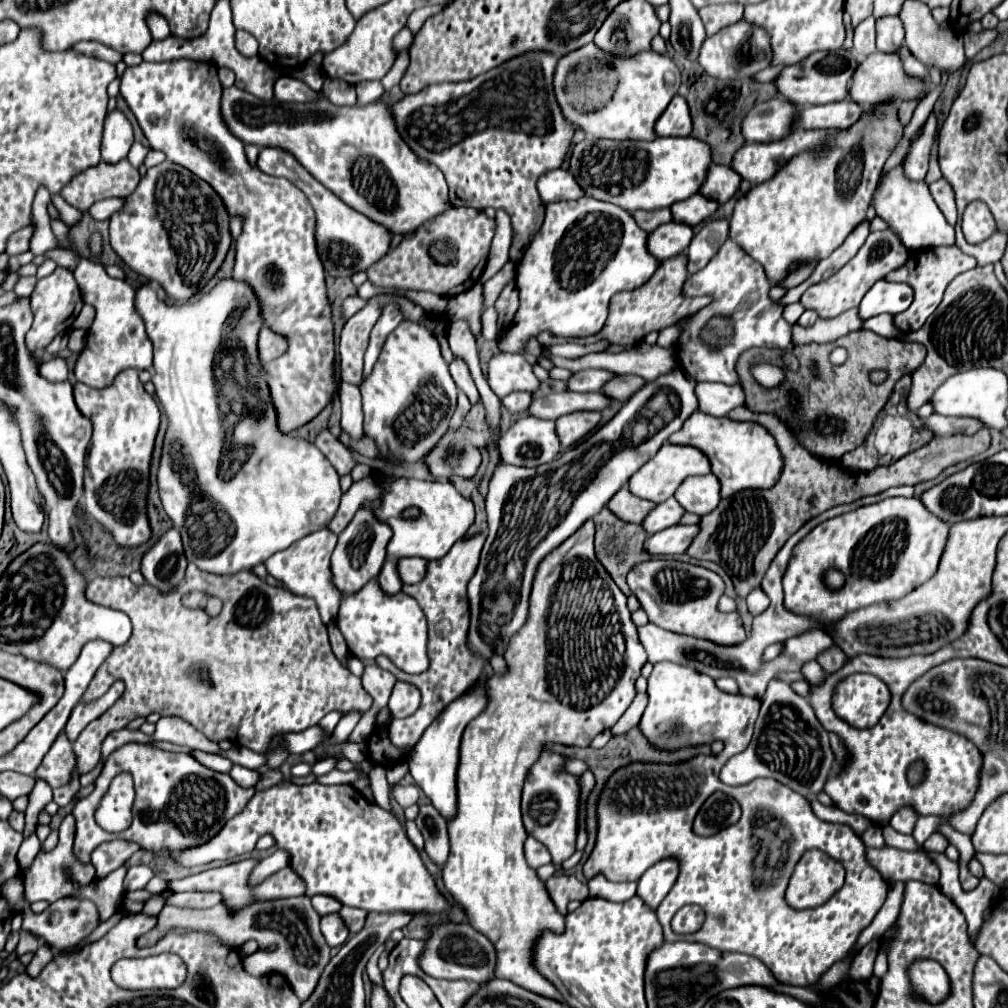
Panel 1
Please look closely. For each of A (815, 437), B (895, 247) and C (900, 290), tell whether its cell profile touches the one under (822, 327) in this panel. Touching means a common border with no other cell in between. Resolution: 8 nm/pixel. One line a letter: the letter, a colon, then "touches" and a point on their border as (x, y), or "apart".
A: touches (829, 341)
B: touches (837, 315)
C: touches (859, 315)

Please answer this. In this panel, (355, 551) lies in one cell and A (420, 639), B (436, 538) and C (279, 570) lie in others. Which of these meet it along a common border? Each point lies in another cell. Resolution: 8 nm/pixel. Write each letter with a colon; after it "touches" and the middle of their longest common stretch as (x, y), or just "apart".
A: touches (360, 588)
B: touches (387, 526)
C: touches (330, 566)

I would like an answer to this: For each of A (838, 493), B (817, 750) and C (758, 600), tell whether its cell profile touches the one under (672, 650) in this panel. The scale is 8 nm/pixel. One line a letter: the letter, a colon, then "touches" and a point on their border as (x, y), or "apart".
A: touches (779, 549)
B: touches (767, 685)
C: touches (766, 608)

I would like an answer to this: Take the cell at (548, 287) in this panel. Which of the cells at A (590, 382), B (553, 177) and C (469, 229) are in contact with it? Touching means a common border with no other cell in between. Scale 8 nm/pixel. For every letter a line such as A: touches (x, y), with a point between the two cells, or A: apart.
A: apart
B: touches (565, 200)
C: apart

